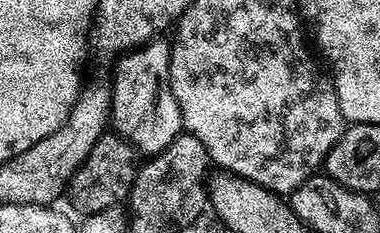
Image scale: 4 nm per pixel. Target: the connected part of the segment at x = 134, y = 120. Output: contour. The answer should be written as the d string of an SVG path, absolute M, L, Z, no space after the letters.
M163 39L148 41L139 49L124 52L114 62L115 78L110 78L110 128L124 137L139 155L154 155L165 151L173 139L184 132L181 107L171 90L169 63L170 44Z

